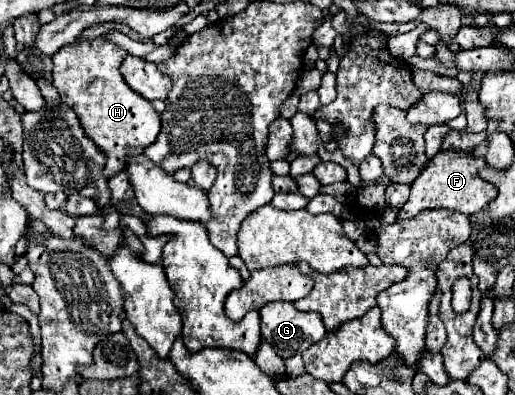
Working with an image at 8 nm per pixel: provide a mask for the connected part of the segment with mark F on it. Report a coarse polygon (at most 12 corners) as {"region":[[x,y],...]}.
{"region":[[440,150],[412,182],[398,218],[424,210],[466,216],[498,190],[484,158]]}

